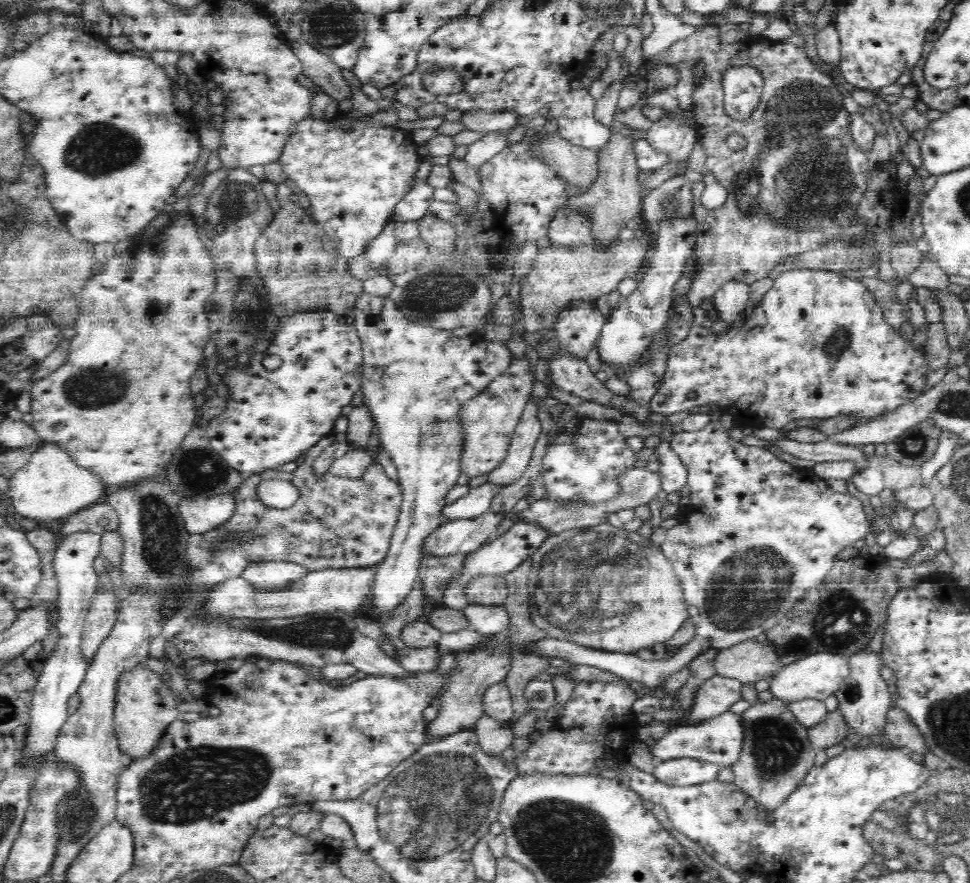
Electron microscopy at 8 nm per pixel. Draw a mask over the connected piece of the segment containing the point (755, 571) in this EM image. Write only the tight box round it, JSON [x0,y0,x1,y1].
[525,422,933,695]

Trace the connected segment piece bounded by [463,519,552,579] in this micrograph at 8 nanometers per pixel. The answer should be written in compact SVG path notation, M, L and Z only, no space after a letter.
M519 519L512 527L510 527L504 534L486 542L476 551L472 552L471 558L468 558L464 564L463 569L464 579L469 578L470 575L477 574L501 574L510 572L518 568L524 560L528 560L535 552L542 546L542 543L552 534L550 529L540 525L538 521L530 519Z

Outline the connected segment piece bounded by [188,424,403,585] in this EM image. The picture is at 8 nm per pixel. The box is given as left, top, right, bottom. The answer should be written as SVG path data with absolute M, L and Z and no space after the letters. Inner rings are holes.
M374 424L369 430L363 451L368 454L369 465L365 466L360 476L356 478L336 477L330 473L322 480L313 477L312 462L321 452L336 441L335 433L322 438L316 446L312 446L305 454L302 464L291 473L266 469L259 473L247 475L246 486L235 496L236 512L222 528L206 532L206 534L191 535L188 538L188 555L194 565L196 581L218 585L230 577L239 576L248 561L284 561L305 566L308 570L320 569L367 569L376 566L386 554L398 513L401 509L403 490L399 481L394 481L382 466L380 458L384 454L384 443L380 425ZM264 480L285 480L300 489L300 500L286 510L276 510L266 506L258 496L258 484Z

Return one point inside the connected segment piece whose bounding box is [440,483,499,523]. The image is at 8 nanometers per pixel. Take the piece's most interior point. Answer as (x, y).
(477, 501)

